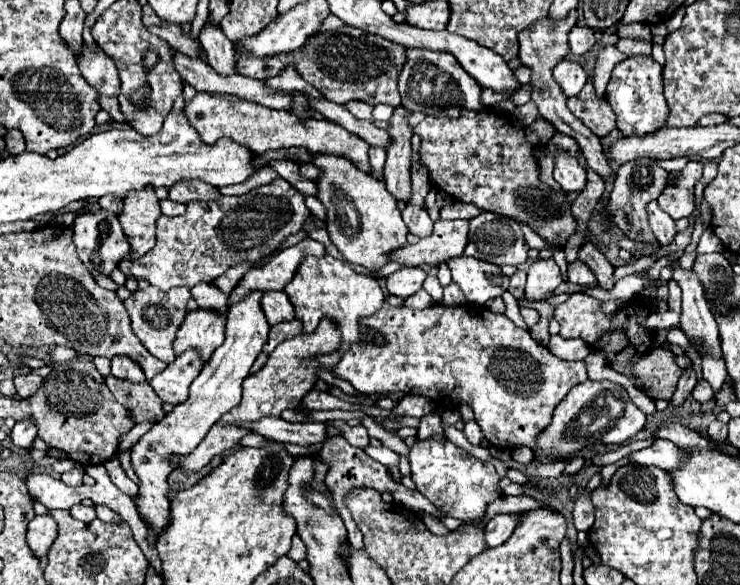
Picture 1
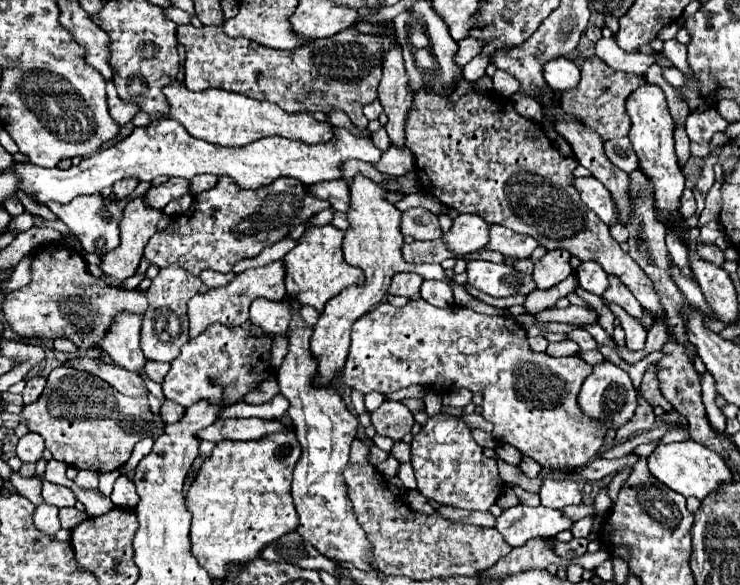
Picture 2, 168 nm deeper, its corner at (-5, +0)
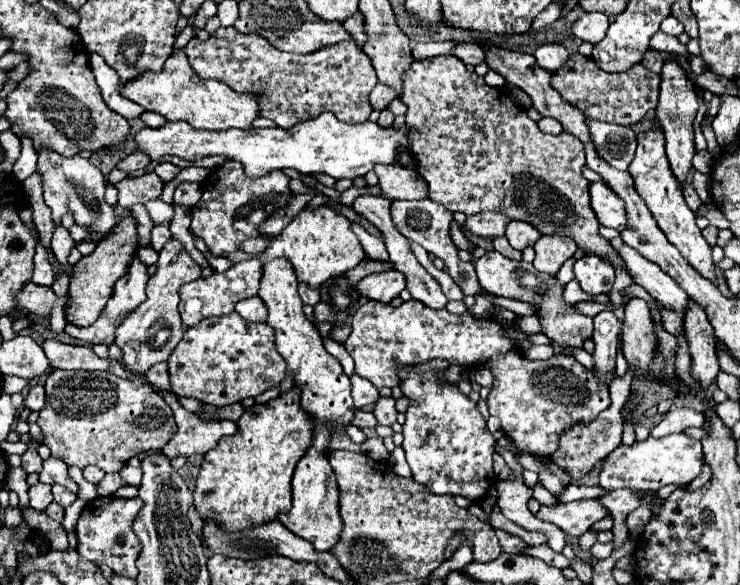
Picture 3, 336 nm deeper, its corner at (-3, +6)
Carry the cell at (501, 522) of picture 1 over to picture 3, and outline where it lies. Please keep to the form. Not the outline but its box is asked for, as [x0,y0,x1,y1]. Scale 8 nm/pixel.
[538,500,610,536]

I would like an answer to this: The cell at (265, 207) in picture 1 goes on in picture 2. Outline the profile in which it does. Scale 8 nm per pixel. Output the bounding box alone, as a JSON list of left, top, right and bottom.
[144,176,328,276]

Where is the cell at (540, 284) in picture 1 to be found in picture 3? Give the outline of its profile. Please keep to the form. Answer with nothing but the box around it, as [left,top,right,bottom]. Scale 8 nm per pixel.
[532,236,578,276]

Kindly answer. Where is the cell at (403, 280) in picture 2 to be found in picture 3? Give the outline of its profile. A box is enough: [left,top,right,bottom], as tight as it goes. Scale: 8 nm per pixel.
[356,270,406,302]

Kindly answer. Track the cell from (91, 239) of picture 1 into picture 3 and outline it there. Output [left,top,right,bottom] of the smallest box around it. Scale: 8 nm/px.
[36,148,114,234]

